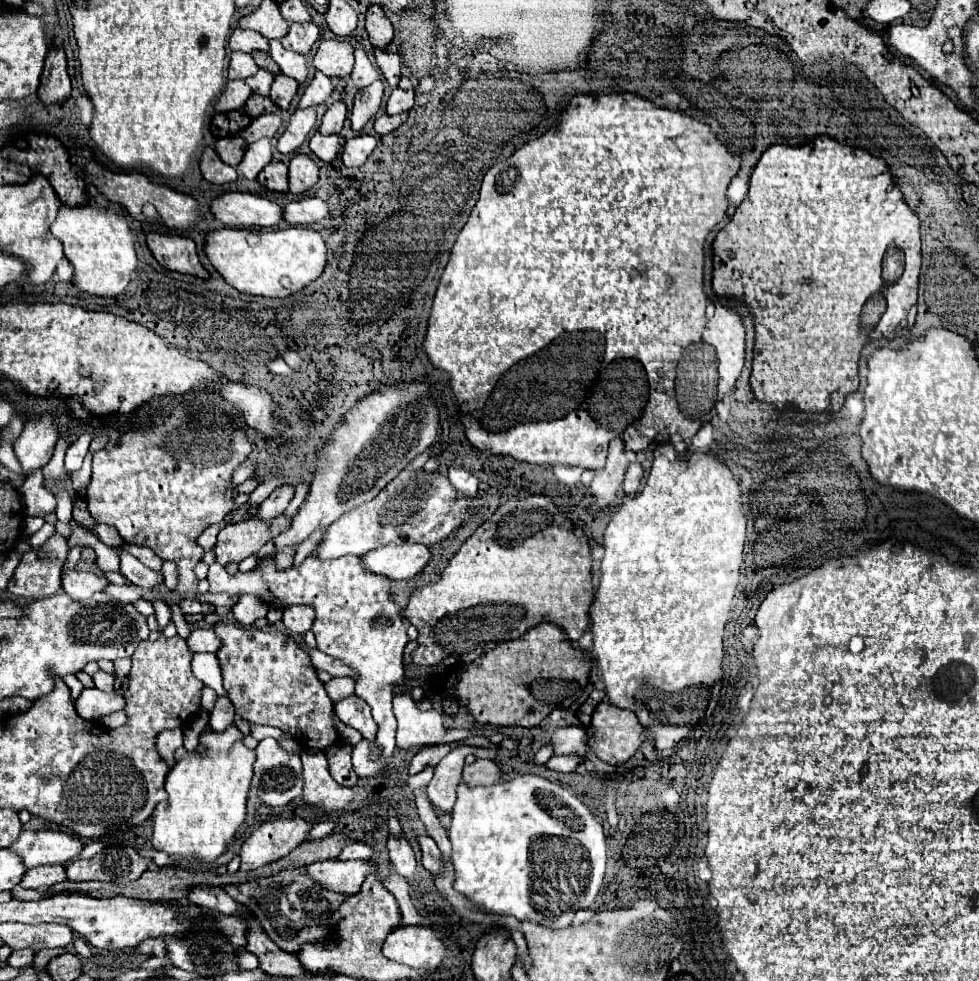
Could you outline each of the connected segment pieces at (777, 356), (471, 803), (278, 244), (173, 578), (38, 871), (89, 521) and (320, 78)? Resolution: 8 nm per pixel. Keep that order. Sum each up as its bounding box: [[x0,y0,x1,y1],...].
[[712,138,922,412],[451,774,606,924],[206,226,326,298],[162,562,178,588],[20,864,66,888],[74,498,96,532],[300,72,334,108]]

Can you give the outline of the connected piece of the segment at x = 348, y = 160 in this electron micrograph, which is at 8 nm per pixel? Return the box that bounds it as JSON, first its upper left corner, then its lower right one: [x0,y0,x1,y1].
[342,134,376,168]

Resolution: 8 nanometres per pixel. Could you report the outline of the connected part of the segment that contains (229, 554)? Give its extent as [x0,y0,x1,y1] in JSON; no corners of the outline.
[212,516,290,564]

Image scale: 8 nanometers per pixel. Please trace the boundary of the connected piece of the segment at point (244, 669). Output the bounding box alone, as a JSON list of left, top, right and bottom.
[214,624,340,752]

